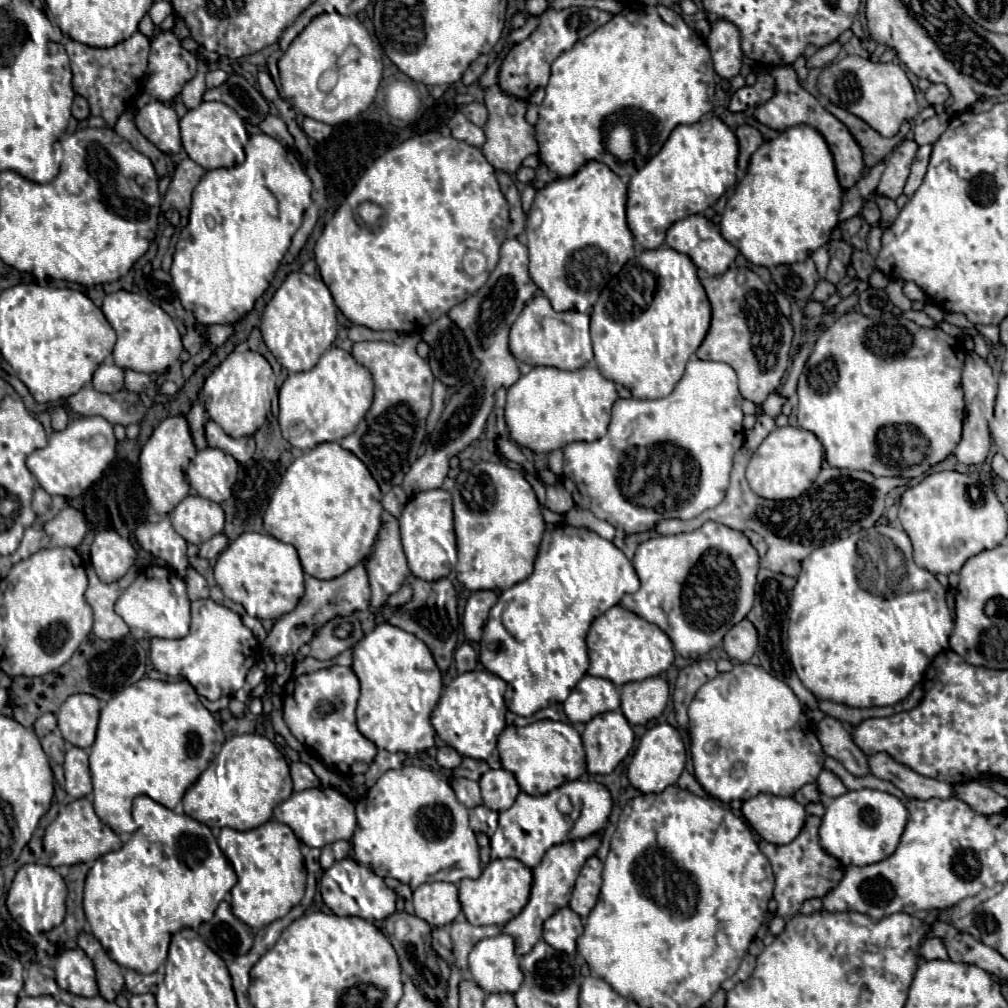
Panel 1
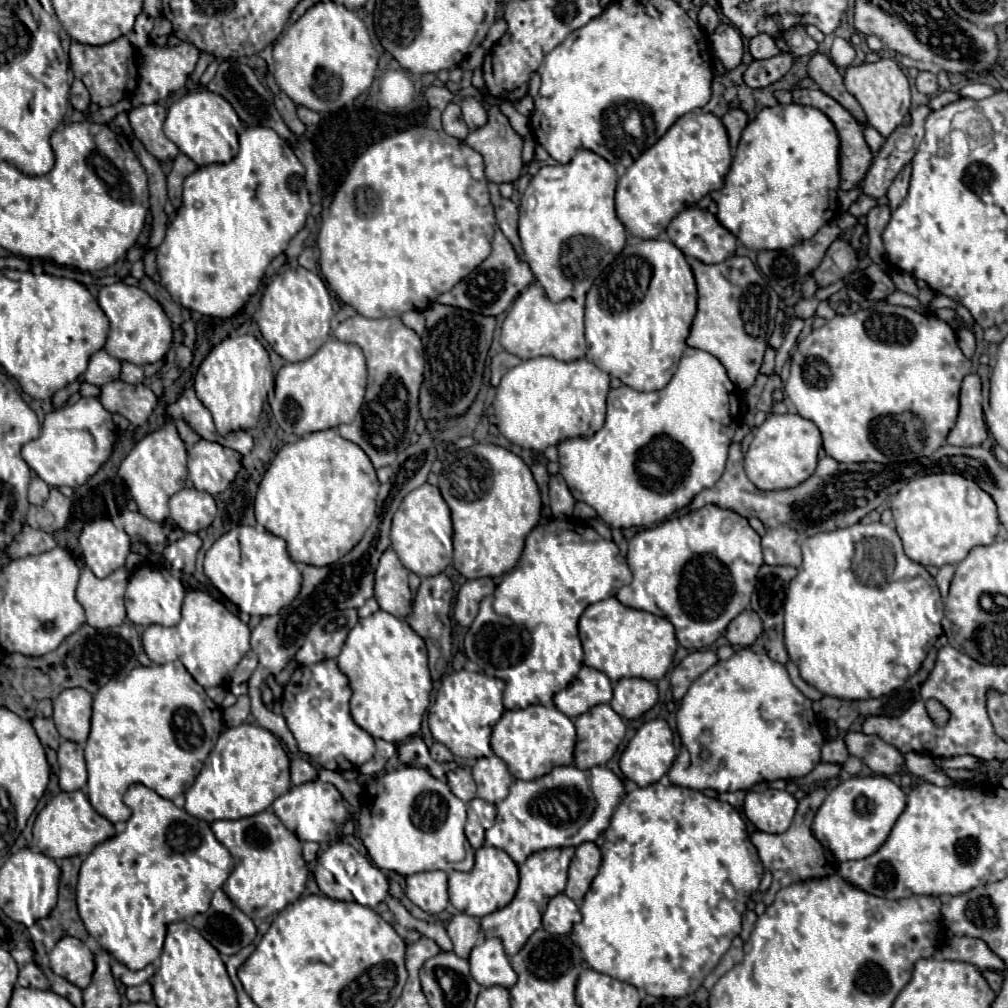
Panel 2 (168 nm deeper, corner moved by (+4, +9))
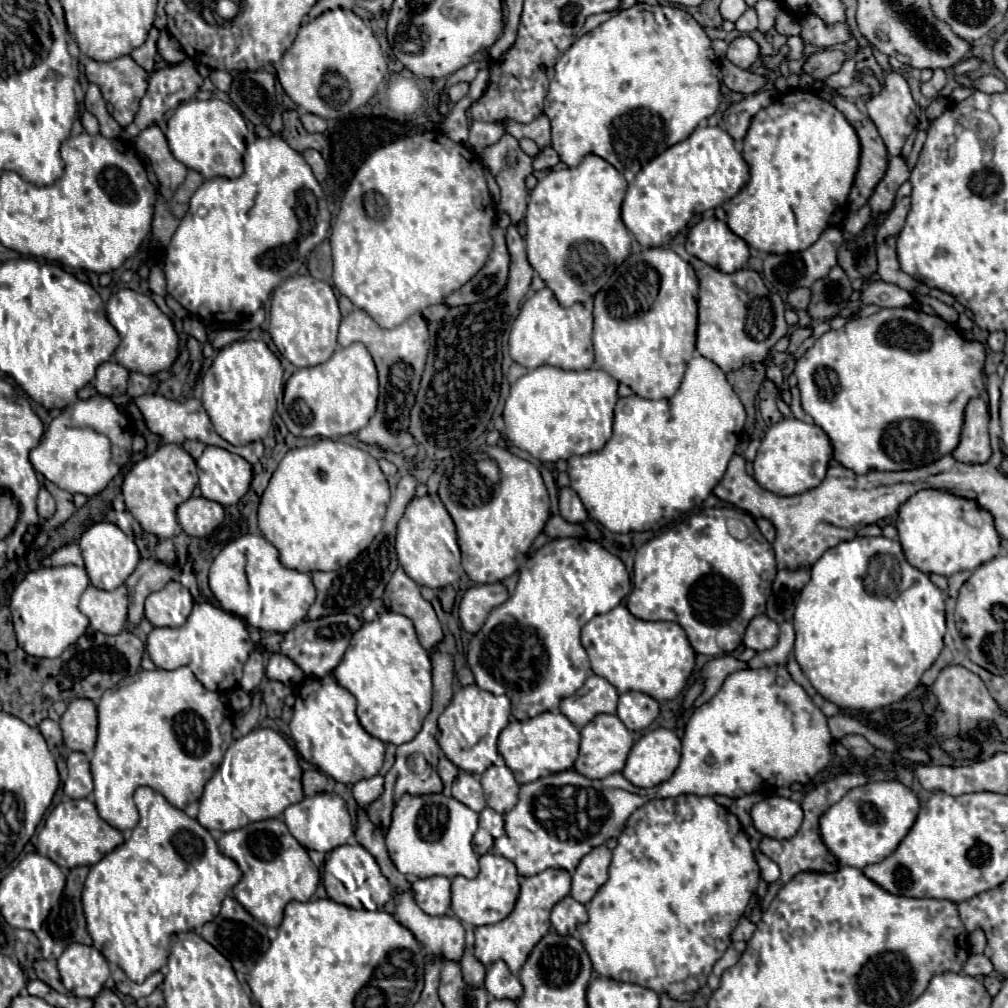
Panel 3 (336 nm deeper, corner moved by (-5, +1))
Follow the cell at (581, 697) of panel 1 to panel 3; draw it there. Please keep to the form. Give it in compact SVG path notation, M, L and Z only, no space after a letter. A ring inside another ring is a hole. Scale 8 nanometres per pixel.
M592 674L584 686L574 694L560 702L560 712L572 720L578 728L588 724L596 714L614 714L618 704L616 688L604 680L602 676Z

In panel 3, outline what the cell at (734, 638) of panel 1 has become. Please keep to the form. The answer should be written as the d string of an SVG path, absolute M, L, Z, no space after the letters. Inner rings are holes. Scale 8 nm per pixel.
M756 616L752 618L752 624L748 624L744 634L744 646L752 648L756 652L770 650L778 642L778 624L770 620L768 616Z

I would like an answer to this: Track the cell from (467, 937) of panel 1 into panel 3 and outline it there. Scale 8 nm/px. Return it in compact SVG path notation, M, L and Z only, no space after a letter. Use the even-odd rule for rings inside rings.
M466 950L466 952L464 952L464 958L462 958L462 962L460 962L460 968L462 968L462 976L464 976L464 982L466 982L466 984L472 984L472 988L484 986L486 968L484 968L484 964L480 964L480 962L472 956L472 950Z

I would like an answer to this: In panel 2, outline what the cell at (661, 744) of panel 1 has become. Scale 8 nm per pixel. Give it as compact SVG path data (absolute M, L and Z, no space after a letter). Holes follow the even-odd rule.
M657 718L657 720L645 722L637 730L637 734L631 738L631 742L627 744L627 748L621 754L619 766L621 766L621 772L625 774L625 778L635 782L637 786L647 786L647 784L659 782L669 772L675 756L677 754L675 754L675 746L673 746L673 732L665 720Z

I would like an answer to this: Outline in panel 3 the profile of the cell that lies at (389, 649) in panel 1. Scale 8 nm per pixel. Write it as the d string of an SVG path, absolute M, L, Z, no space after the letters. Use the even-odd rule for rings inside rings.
M382 612L372 622L364 622L360 630L352 634L352 640L342 656L342 662L334 668L336 682L354 694L358 700L358 720L364 730L382 742L404 744L410 742L422 728L422 722L432 706L432 662L428 652L420 646L414 624L410 618L396 612Z

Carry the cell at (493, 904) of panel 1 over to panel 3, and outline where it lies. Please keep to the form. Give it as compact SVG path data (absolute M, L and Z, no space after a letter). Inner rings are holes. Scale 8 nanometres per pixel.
M492 852L480 856L480 874L474 880L468 880L464 876L452 878L452 912L466 924L484 926L484 924L496 924L512 912L516 898L520 892L518 884L518 872L516 866L506 860L504 856L494 856Z

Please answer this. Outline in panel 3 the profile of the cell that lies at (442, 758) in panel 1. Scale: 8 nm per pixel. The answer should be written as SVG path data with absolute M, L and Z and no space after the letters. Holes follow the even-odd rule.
M442 756L440 764L438 764L438 774L440 774L440 778L442 778L444 784L452 784L454 778L456 778L456 774L458 774L458 768L448 758Z

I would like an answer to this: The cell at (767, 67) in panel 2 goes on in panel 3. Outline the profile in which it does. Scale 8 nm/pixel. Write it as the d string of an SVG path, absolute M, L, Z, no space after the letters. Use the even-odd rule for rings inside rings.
M722 60L722 80L724 84L740 94L754 94L756 90L760 90L766 84L766 78L752 74L750 70L742 70L736 64L732 64L730 60Z

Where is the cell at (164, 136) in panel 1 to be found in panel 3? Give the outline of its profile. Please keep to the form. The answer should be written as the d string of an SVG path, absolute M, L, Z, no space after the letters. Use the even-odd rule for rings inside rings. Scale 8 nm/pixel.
M150 126L146 130L142 130L136 138L134 138L134 146L138 152L146 154L150 158L152 170L158 178L158 192L170 200L176 192L176 188L184 182L188 168L178 162L172 152L168 150L168 142L164 132L158 126Z

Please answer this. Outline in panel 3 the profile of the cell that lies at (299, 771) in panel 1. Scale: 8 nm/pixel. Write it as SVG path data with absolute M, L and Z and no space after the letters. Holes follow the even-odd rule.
M314 768L304 772L302 784L304 784L304 794L306 794L306 796L314 796L314 794L318 794L318 792L330 790L330 786L328 786L328 776L322 774L320 770L314 770Z

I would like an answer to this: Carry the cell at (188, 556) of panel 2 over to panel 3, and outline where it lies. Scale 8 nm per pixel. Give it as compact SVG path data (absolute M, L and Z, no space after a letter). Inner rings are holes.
M140 560L136 570L128 576L126 588L130 594L130 608L128 608L128 624L126 628L136 628L140 620L144 618L144 600L160 590L170 580L176 580L184 584L186 588L196 588L196 578L192 572L182 572L176 568L170 568L156 560Z

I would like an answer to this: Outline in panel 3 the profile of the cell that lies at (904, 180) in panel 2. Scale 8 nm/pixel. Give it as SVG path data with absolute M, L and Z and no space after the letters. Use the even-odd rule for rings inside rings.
M902 198L896 202L896 206L888 212L884 222L876 229L875 240L877 244L886 240L888 236L896 236L900 232L900 228L904 226L904 220L908 216L908 208L910 208L910 198Z

